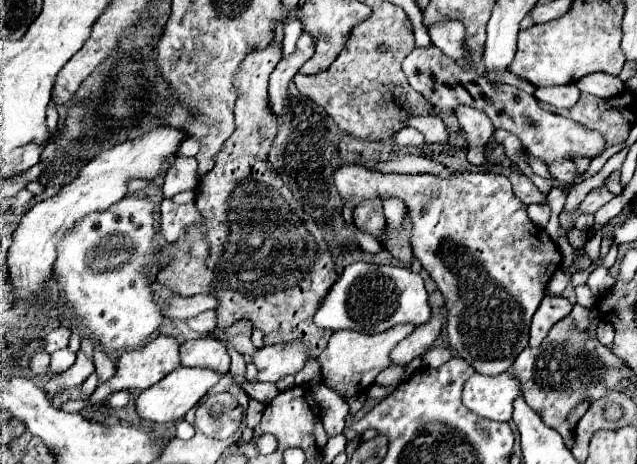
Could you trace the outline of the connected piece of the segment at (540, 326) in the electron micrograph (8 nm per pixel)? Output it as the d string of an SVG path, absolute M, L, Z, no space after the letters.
M546 296L540 304L540 308L536 310L534 318L532 318L532 326L530 326L530 346L540 344L540 340L544 340L544 336L548 334L548 330L562 320L566 314L570 314L572 304L564 298L564 296Z

